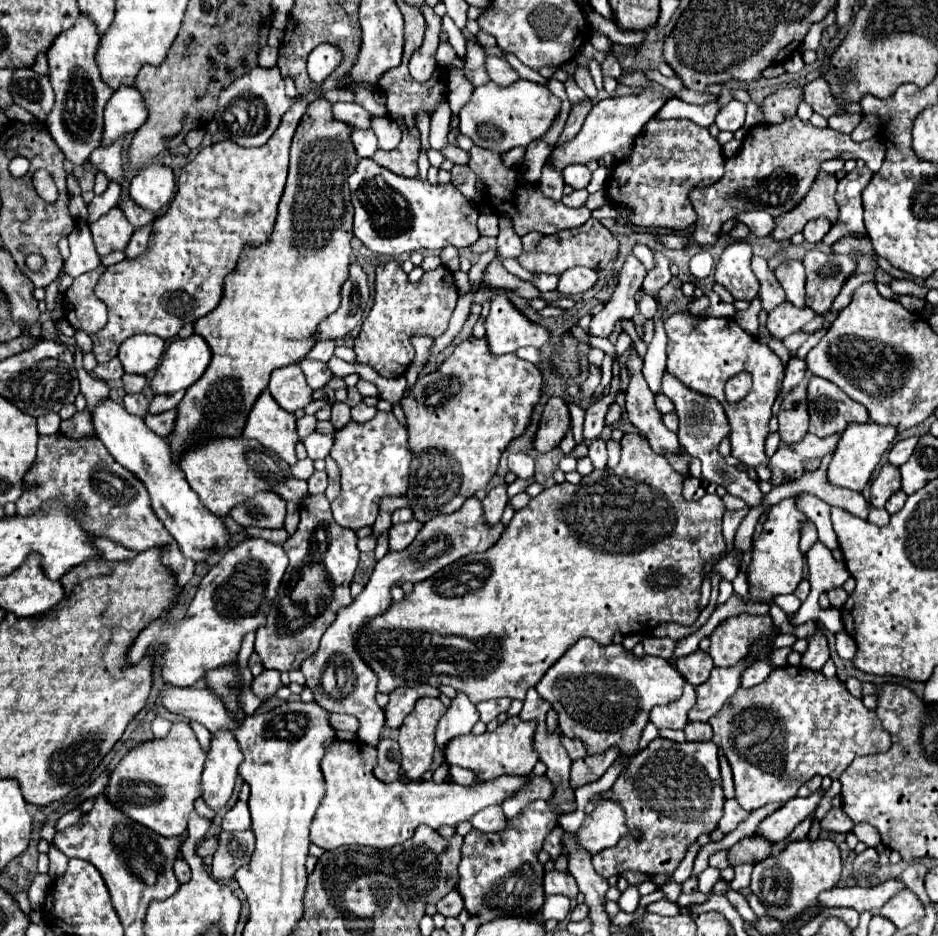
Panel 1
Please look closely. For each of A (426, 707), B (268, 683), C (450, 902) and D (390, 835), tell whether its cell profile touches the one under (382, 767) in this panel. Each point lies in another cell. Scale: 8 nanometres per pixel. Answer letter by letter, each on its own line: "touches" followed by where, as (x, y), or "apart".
A: touches (400, 762)
B: apart
C: apart
D: touches (376, 776)

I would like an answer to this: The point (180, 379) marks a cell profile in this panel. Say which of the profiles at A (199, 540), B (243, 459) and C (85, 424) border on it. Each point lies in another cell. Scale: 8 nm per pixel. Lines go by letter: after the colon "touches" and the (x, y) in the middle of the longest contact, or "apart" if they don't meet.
A: apart
B: apart
C: apart

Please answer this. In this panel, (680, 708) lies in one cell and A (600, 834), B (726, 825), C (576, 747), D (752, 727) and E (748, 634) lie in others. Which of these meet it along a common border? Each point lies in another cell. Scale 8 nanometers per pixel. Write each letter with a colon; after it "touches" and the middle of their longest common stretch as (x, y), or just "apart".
A: apart
B: apart
C: apart
D: apart
E: apart

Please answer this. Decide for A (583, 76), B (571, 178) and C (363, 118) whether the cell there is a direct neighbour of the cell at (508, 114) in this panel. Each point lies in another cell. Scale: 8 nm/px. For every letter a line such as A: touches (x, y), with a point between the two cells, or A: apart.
A: apart
B: apart
C: apart

